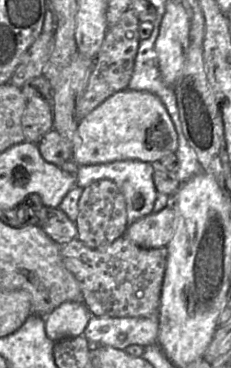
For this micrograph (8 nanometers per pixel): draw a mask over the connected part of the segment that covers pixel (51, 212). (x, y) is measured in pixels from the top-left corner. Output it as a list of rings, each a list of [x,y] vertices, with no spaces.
[[[43,206],[39,212],[39,227],[58,245],[77,238],[77,227],[60,209]]]

